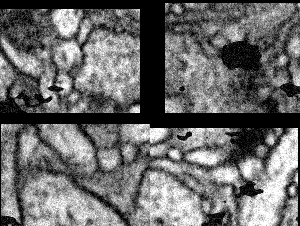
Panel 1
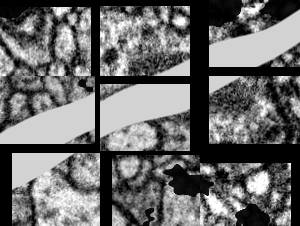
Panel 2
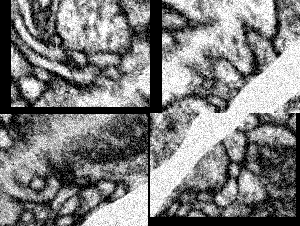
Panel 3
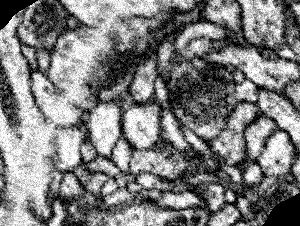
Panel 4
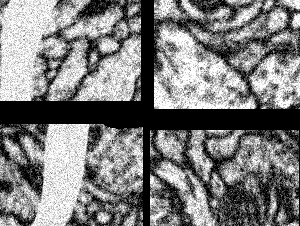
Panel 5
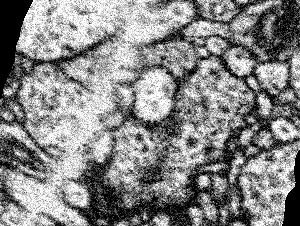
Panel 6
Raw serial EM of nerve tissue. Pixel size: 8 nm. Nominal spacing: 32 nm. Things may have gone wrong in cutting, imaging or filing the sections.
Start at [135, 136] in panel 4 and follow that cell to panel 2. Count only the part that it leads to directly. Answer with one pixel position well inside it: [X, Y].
[127, 141]

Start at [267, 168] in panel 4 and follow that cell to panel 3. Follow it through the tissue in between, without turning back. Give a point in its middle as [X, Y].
[252, 192]

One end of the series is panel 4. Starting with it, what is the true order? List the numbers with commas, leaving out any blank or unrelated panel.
4, 5, 1, 6, 2, 3

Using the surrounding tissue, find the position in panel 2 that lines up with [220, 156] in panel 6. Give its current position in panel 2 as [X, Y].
[149, 15]

